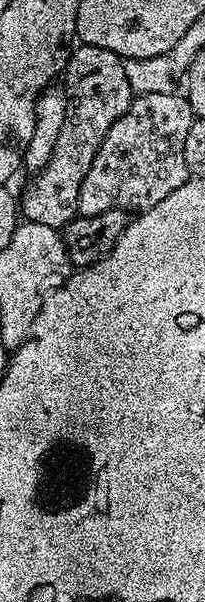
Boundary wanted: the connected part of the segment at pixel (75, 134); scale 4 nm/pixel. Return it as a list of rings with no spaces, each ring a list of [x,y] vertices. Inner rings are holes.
[[[82,46],[79,49],[79,52],[71,51],[64,69],[68,110],[60,138],[56,138],[56,150],[52,150],[48,166],[33,177],[34,184],[28,185],[26,193],[20,196],[20,212],[26,220],[59,230],[65,229],[79,215],[80,186],[106,132],[125,114],[136,95],[130,88],[123,57],[107,48]]]

